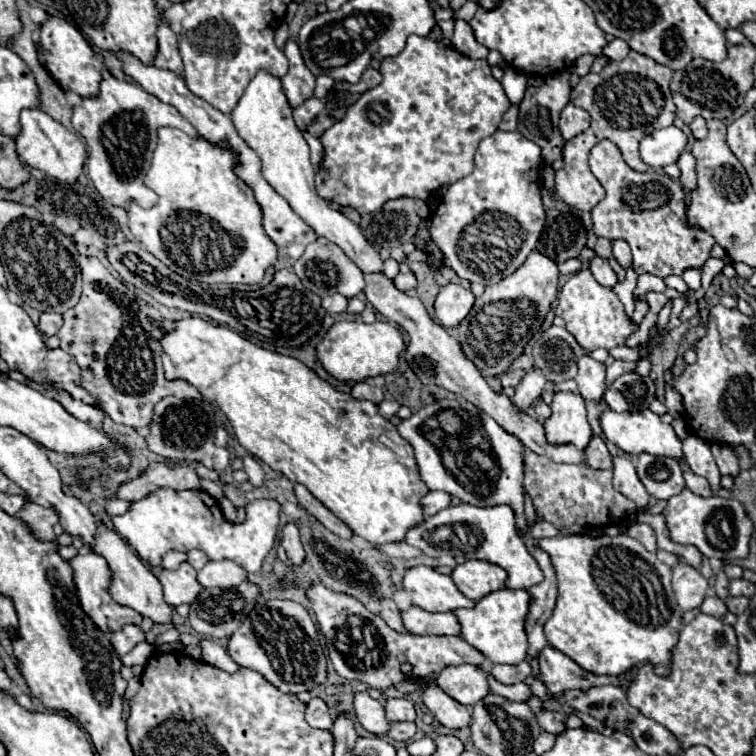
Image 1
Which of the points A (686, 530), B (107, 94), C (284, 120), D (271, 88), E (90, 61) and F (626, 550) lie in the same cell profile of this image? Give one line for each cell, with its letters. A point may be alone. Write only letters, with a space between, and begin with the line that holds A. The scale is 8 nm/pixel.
A
B
C D
E
F

